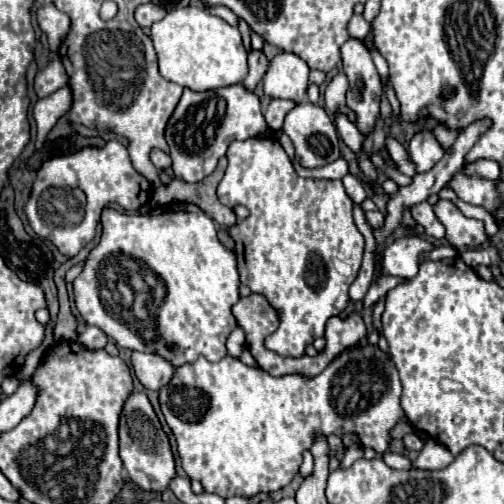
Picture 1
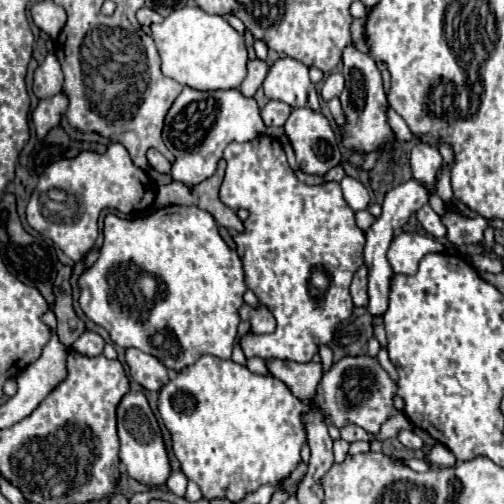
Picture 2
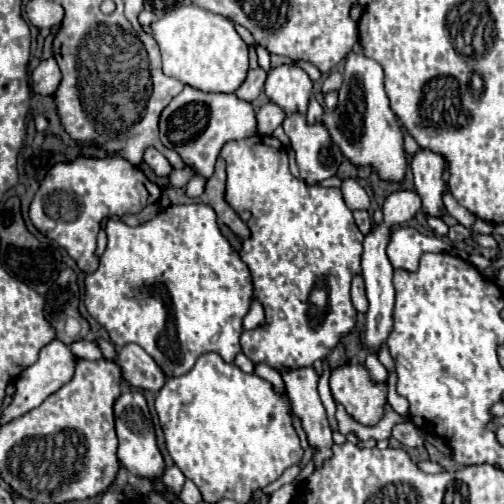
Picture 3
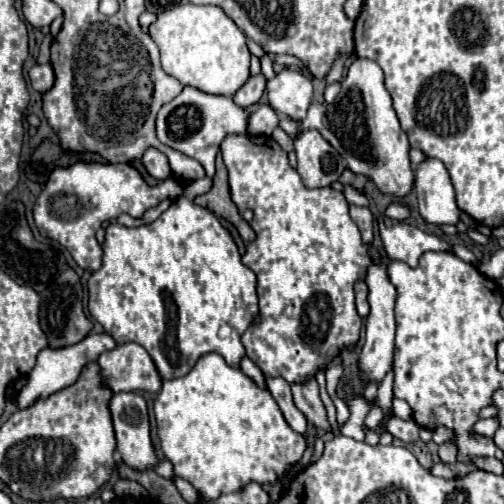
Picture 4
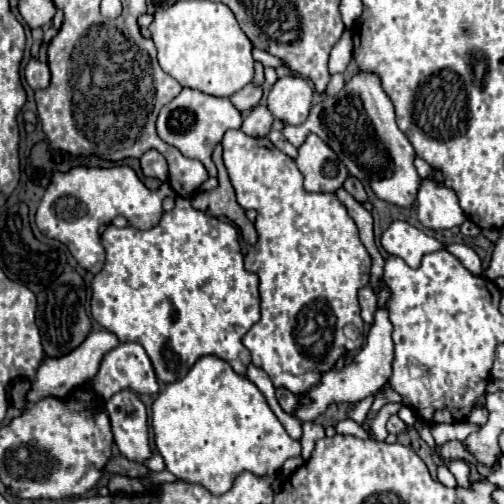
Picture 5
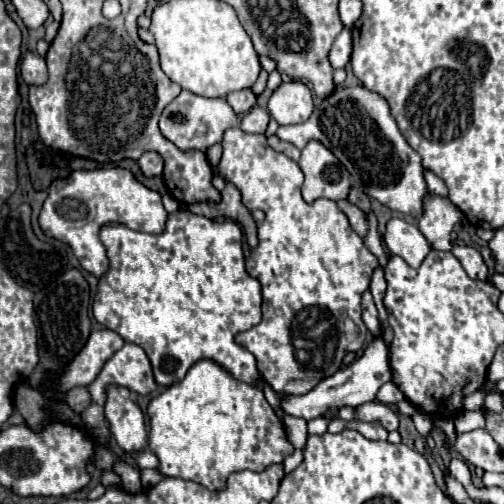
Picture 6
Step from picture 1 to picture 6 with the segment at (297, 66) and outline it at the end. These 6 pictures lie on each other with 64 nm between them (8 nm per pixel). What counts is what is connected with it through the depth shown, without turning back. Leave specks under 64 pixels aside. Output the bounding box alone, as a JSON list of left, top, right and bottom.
[268,82,314,124]

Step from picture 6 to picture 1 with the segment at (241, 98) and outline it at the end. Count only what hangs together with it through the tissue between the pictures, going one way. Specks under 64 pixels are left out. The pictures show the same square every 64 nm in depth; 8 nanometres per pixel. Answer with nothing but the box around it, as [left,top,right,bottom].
[242,50,268,92]

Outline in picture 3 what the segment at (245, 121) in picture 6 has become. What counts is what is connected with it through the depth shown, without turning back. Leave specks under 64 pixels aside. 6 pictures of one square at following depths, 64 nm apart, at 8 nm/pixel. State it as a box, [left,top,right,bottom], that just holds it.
[256,102,284,136]

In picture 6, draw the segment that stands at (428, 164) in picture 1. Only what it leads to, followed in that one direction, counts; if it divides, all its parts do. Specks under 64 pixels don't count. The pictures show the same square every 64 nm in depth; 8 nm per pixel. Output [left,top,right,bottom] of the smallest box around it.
[418,194,462,252]

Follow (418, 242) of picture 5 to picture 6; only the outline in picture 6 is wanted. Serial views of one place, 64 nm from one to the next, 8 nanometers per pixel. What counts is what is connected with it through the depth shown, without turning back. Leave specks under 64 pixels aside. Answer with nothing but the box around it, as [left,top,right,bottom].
[384,218,432,268]

